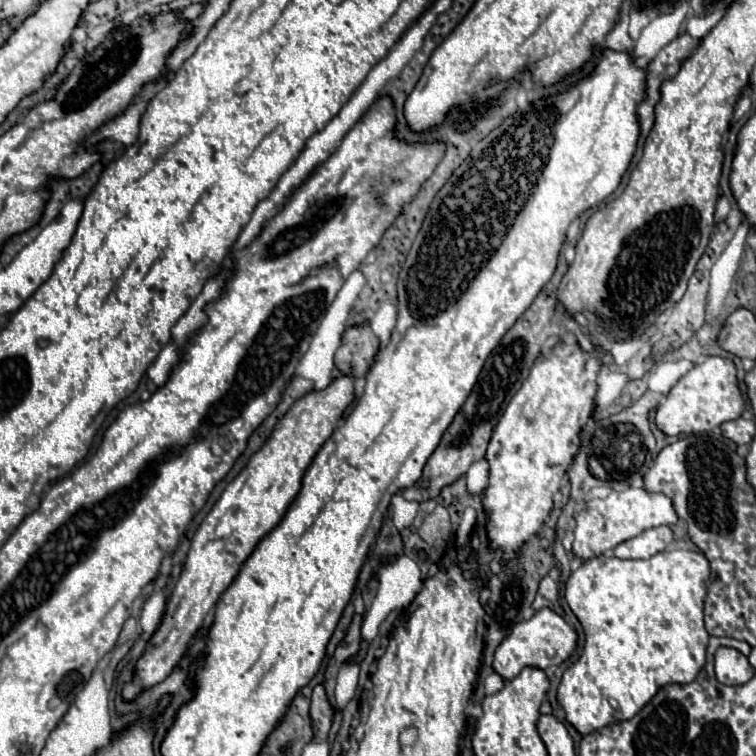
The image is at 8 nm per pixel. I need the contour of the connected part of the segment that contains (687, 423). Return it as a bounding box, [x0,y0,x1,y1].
[655,357,745,435]

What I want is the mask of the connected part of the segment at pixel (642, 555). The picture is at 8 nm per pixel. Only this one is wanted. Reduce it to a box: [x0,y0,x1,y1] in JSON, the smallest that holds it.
[613,527,673,559]

